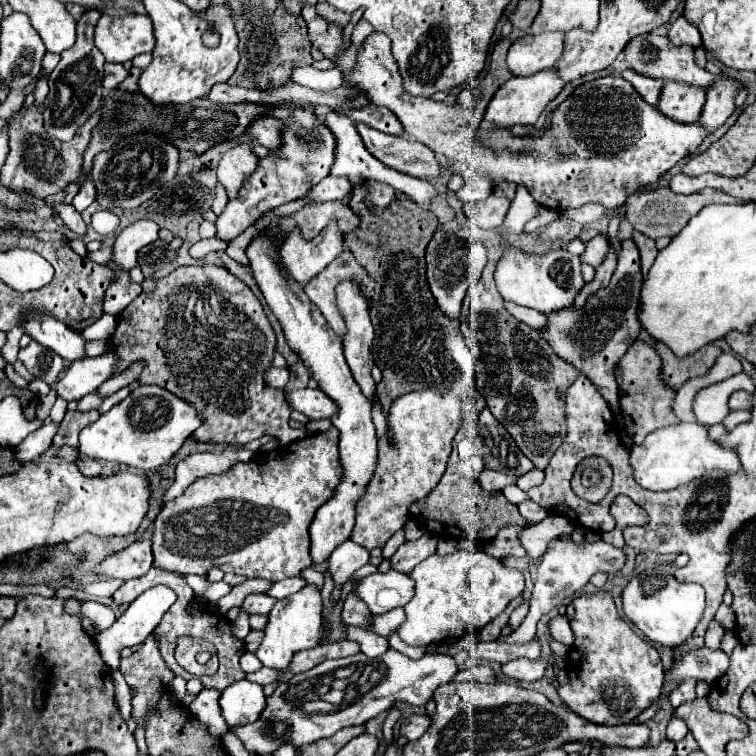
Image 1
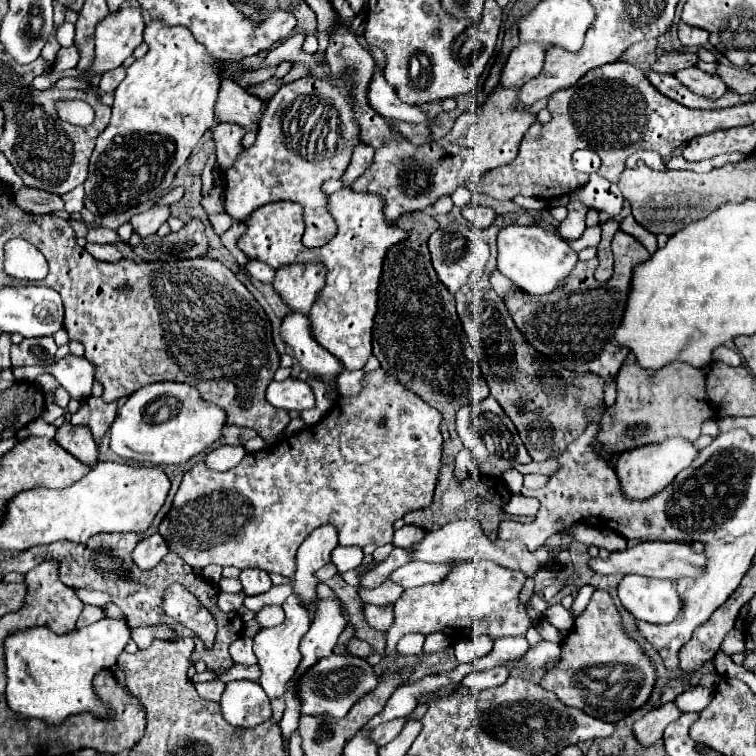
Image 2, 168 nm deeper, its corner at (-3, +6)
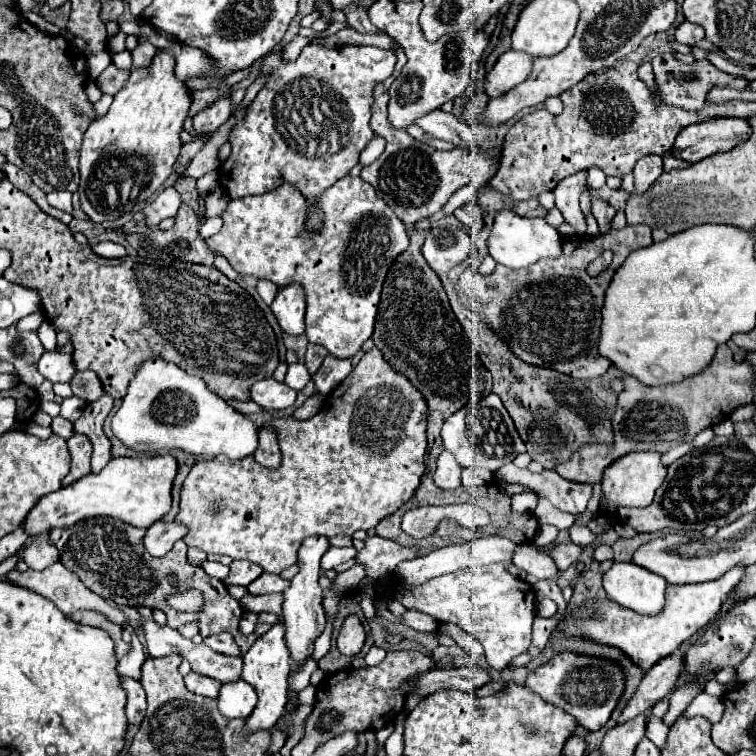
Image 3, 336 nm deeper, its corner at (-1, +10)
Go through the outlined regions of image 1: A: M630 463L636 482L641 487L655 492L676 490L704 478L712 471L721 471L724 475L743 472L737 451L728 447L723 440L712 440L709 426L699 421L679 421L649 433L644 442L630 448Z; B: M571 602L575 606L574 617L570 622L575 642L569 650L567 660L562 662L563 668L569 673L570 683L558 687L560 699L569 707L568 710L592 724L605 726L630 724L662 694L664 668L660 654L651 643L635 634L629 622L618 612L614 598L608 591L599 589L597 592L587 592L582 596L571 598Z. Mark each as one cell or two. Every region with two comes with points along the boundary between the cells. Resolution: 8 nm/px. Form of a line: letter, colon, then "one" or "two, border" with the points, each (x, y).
A: one
B: one

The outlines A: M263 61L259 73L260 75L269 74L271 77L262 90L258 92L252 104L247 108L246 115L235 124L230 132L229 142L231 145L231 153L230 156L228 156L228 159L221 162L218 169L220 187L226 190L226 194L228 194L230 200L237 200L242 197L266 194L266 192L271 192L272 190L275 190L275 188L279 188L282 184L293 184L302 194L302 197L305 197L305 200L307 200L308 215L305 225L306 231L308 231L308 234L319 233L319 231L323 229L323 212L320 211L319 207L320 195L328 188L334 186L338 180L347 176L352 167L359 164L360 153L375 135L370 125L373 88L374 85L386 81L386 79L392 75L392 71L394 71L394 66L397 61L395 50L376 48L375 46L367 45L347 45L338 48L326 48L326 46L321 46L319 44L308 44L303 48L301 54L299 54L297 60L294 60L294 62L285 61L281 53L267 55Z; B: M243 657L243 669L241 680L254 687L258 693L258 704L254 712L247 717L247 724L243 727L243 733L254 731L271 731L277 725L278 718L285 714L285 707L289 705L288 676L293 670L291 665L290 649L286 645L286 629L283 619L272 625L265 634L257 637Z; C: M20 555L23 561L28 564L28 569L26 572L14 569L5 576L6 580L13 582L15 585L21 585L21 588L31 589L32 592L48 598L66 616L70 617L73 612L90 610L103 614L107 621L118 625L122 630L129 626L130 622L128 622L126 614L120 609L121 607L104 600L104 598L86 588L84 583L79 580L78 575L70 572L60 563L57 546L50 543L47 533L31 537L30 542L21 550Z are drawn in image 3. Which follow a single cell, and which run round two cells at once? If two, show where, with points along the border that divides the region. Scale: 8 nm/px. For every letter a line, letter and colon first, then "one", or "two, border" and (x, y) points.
A: one
B: one
C: two, border (59, 561), (52, 563), (41, 571), (28, 569)

